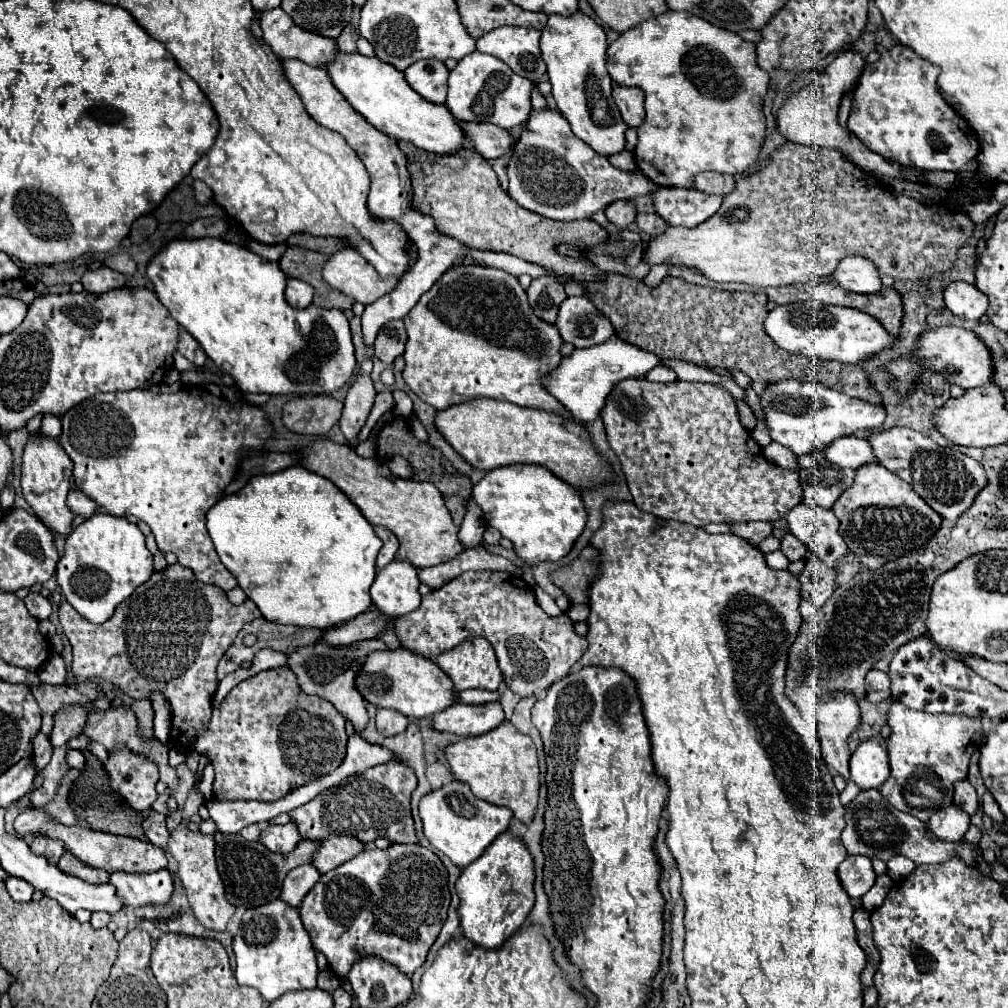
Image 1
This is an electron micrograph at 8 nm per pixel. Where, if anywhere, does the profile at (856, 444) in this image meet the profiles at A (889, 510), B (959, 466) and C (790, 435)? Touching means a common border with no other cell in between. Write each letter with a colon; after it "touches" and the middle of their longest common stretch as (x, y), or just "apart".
A: touches (866, 463)
B: touches (872, 450)
C: touches (837, 439)

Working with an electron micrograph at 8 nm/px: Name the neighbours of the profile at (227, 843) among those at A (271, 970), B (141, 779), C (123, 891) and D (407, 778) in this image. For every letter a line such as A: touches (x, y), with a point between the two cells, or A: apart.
A: touches (263, 903)
B: apart
C: apart
D: touches (310, 838)

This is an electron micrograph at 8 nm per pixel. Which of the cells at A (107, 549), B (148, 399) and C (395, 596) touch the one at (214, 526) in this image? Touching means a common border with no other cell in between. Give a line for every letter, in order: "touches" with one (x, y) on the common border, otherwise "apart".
A: apart
B: touches (215, 549)
C: touches (369, 588)

